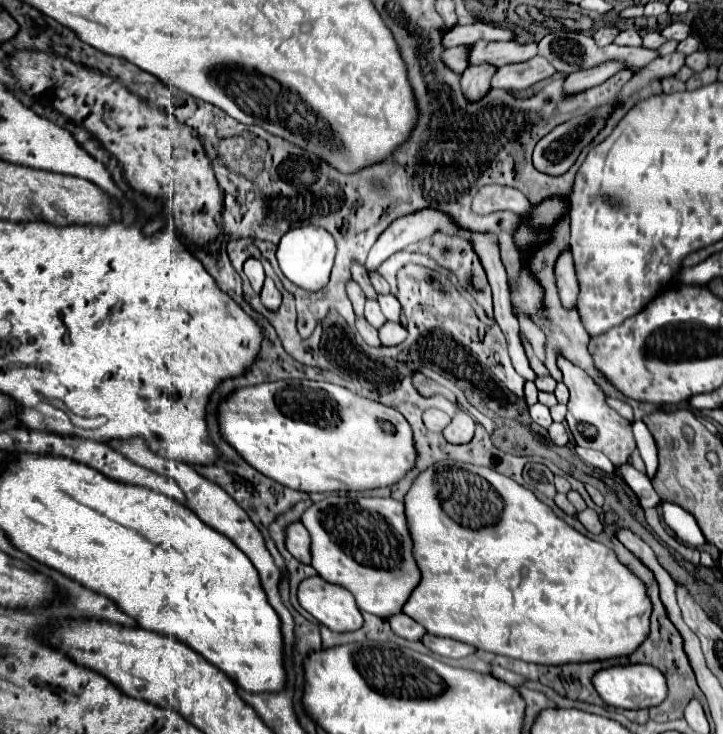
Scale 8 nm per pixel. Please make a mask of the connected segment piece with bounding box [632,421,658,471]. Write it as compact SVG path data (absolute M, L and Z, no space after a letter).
M634 421L634 437L636 437L636 445L638 451L646 463L646 471L656 471L658 467L658 455L656 455L656 443L652 433L648 431L648 427L644 425L644 421Z

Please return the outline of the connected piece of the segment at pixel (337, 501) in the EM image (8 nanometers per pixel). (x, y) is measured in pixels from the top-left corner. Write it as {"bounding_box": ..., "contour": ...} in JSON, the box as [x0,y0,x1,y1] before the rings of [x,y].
{"bounding_box":[302,495,420,619],"contour":[[[328,495],[314,503],[302,515],[302,523],[312,535],[312,567],[318,575],[330,583],[348,589],[358,603],[360,611],[368,611],[382,619],[402,613],[402,607],[410,599],[412,591],[420,583],[420,569],[412,555],[412,537],[404,513],[404,503],[384,497],[348,497]]]}

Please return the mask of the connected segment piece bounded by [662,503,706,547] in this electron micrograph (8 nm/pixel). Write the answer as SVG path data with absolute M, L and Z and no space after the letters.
M662 503L662 517L672 527L672 531L682 543L690 547L702 547L706 543L696 519L682 507L674 503Z

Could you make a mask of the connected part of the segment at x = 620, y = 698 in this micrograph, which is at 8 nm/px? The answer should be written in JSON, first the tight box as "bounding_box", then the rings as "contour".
{"bounding_box":[594,665,668,709],"contour":[[[618,665],[602,669],[594,675],[594,687],[608,705],[620,709],[650,709],[668,697],[666,675],[654,665]]]}

